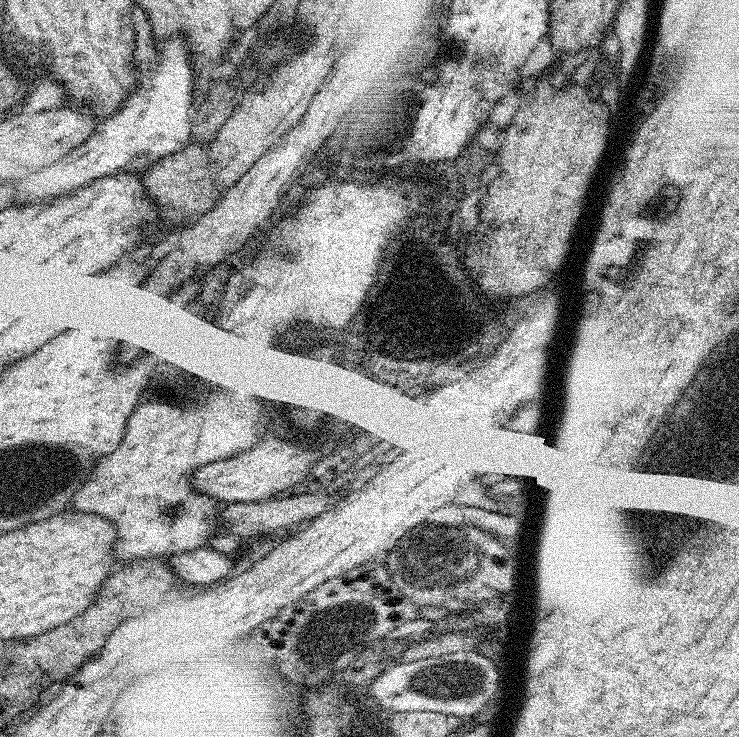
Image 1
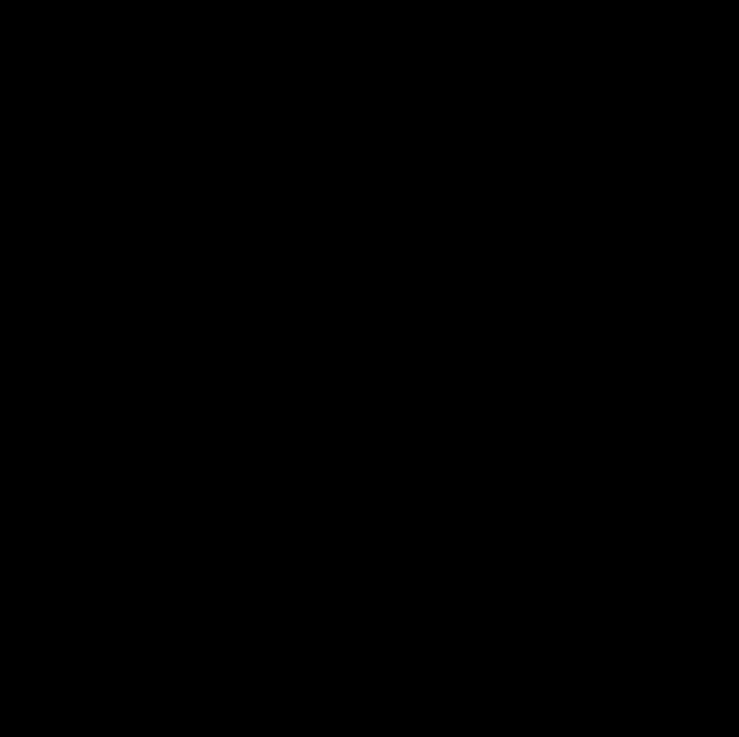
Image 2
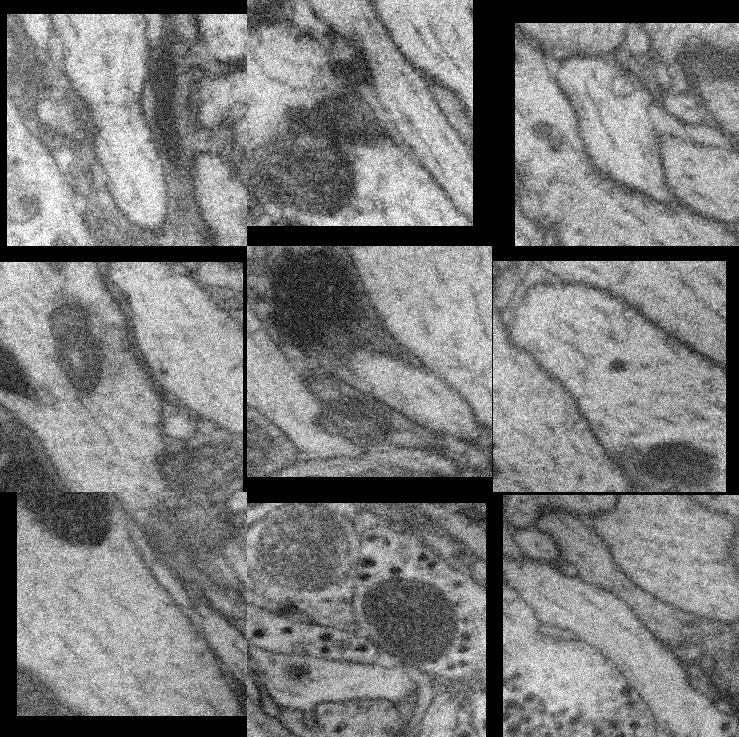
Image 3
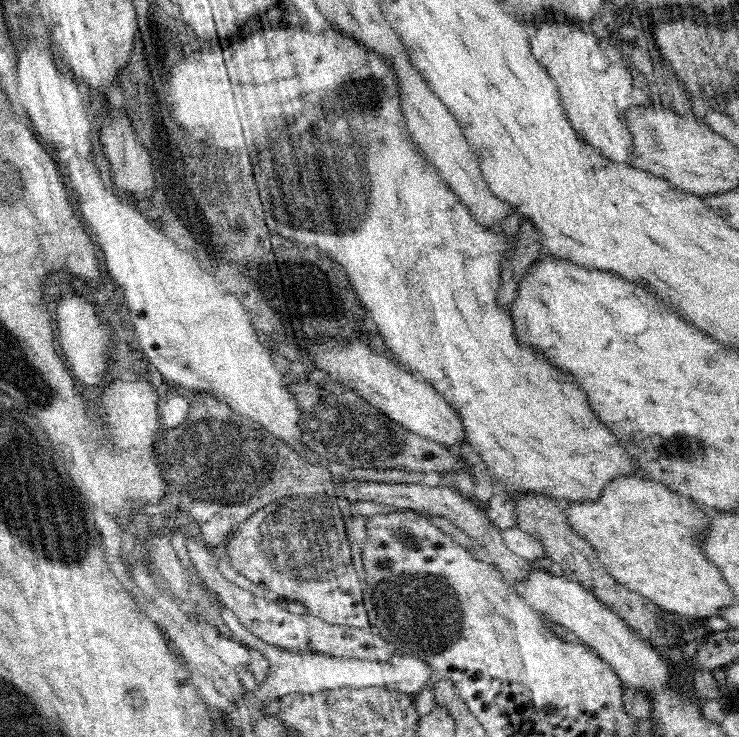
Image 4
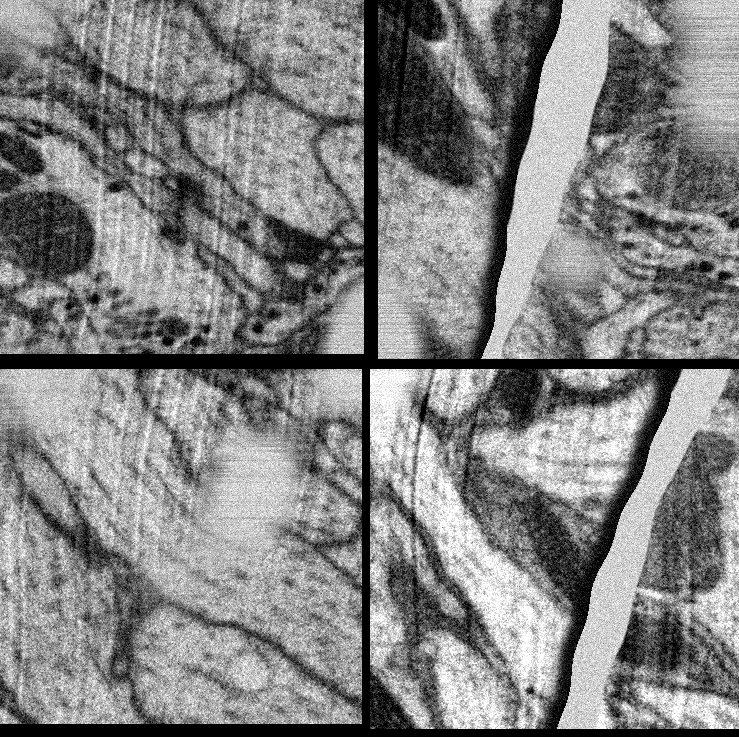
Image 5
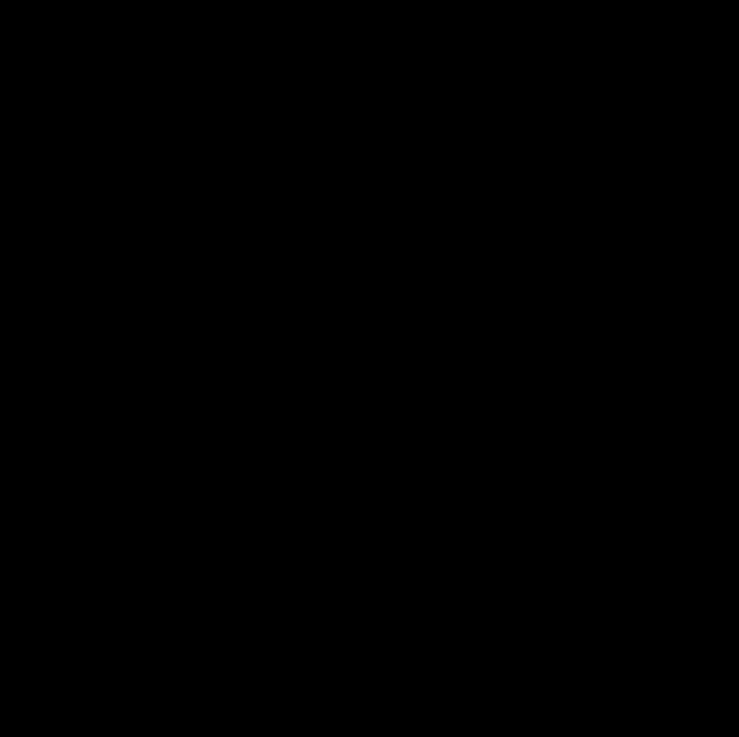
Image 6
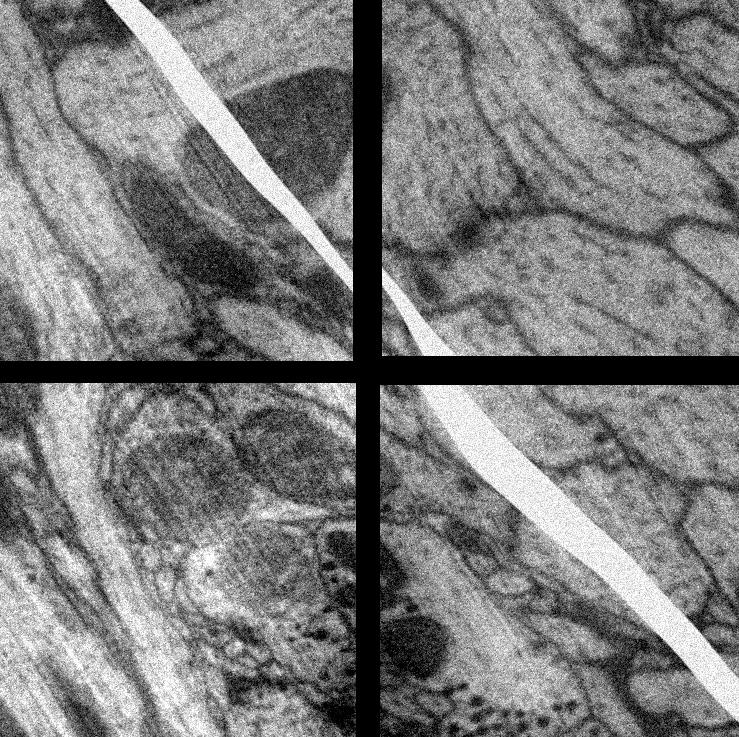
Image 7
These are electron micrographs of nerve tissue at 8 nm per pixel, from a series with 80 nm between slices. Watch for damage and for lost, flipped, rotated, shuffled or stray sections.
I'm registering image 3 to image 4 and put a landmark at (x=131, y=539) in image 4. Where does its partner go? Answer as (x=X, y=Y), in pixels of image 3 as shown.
(x=147, y=518)

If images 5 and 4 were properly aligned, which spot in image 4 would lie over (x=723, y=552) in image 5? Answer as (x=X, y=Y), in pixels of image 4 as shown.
(x=365, y=195)

